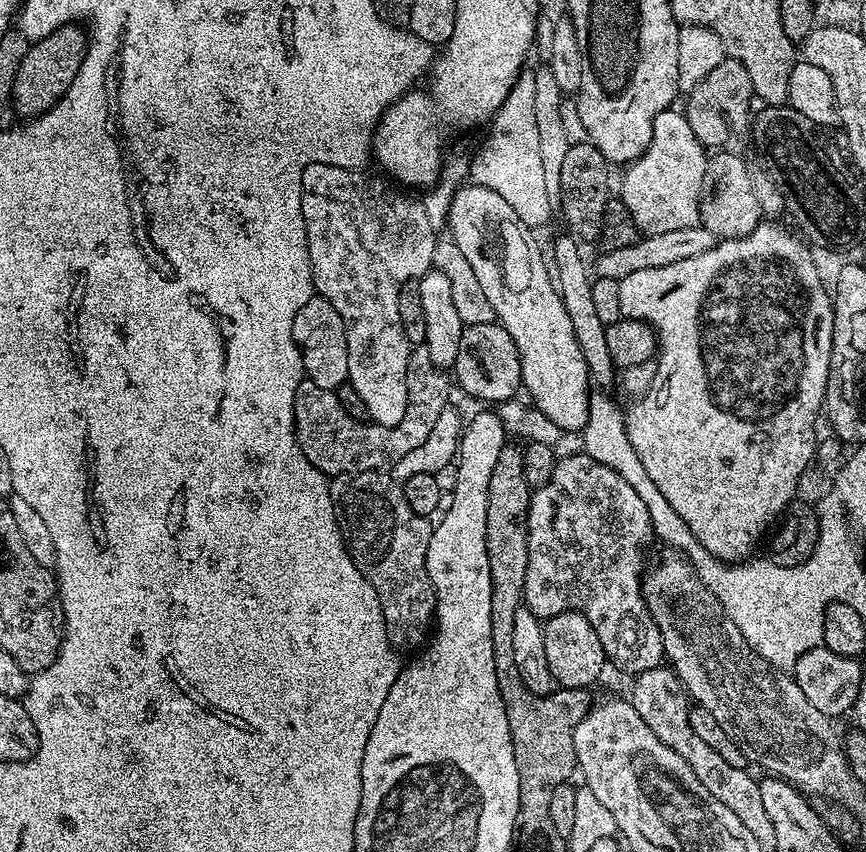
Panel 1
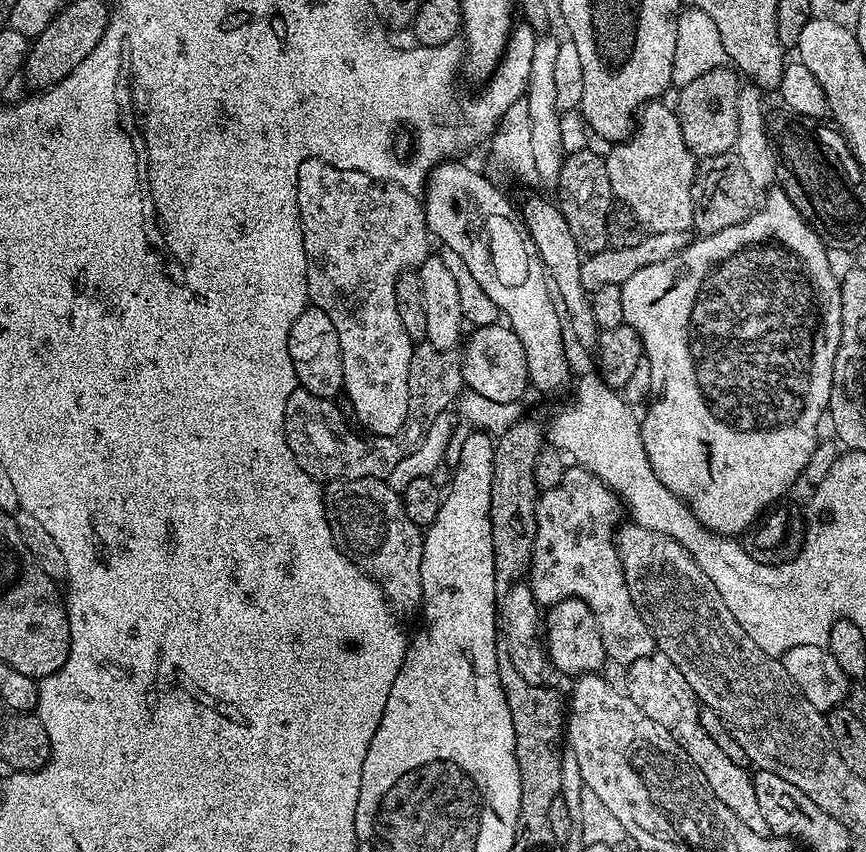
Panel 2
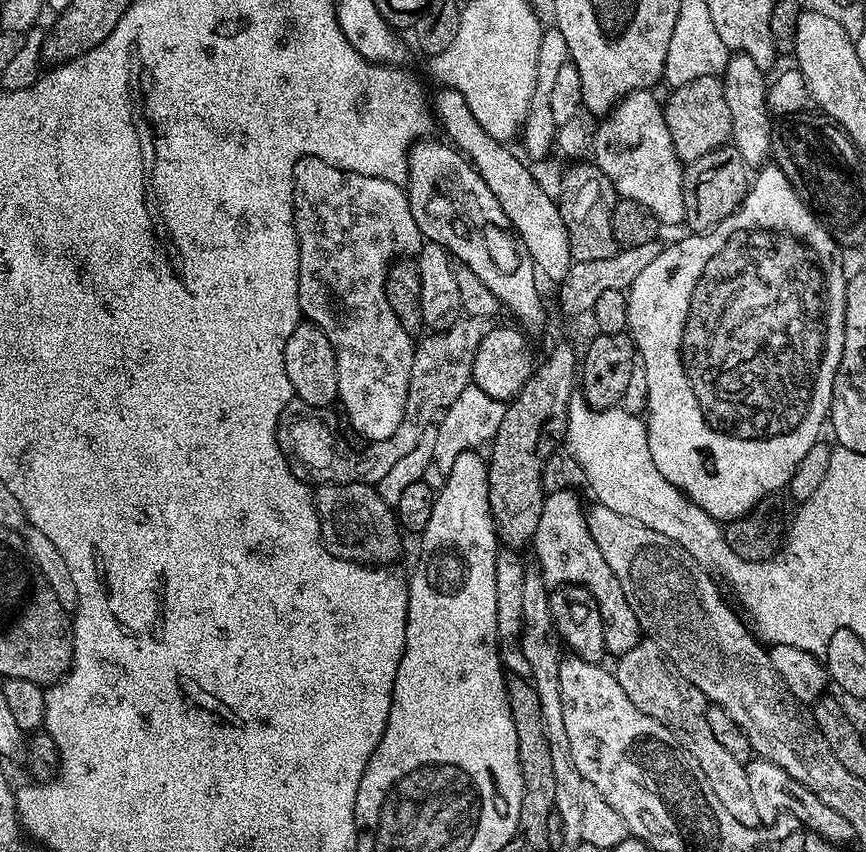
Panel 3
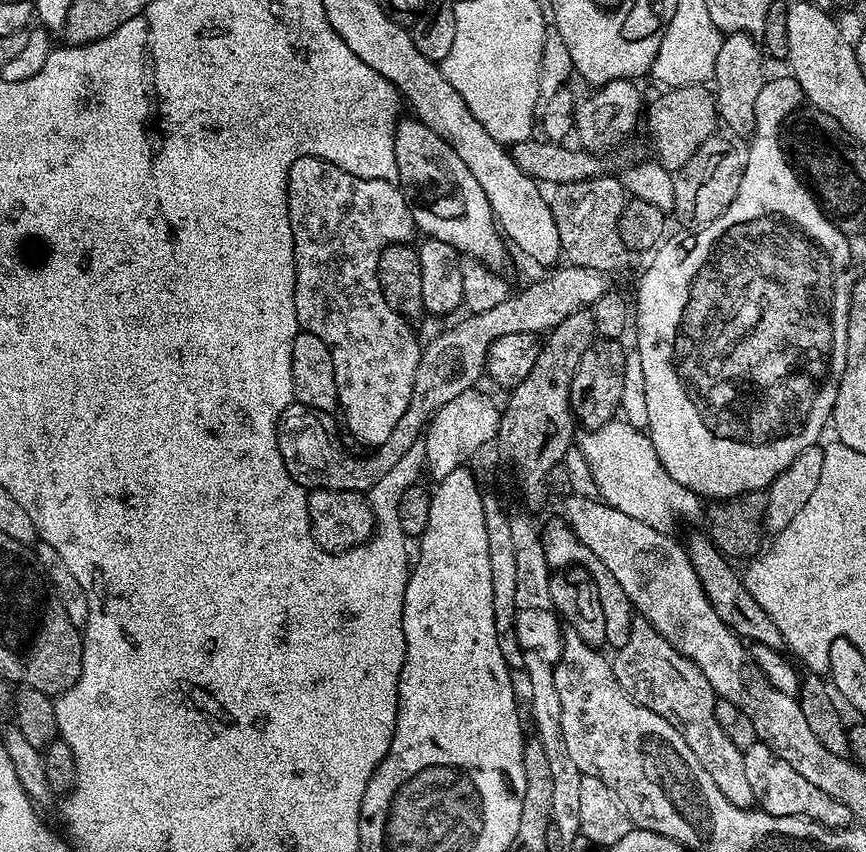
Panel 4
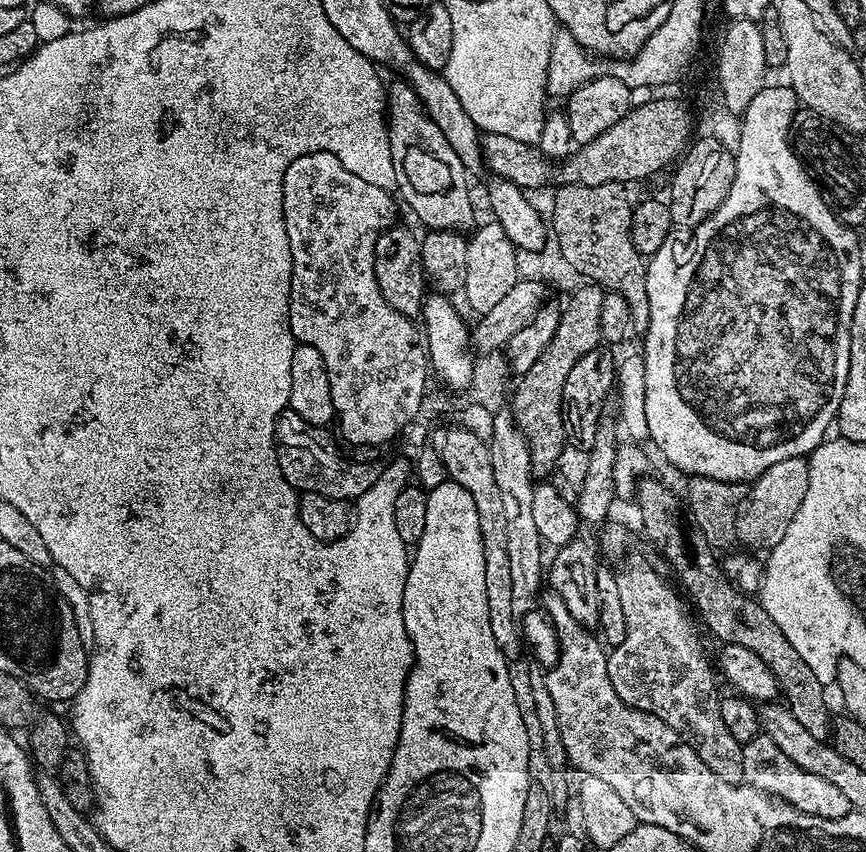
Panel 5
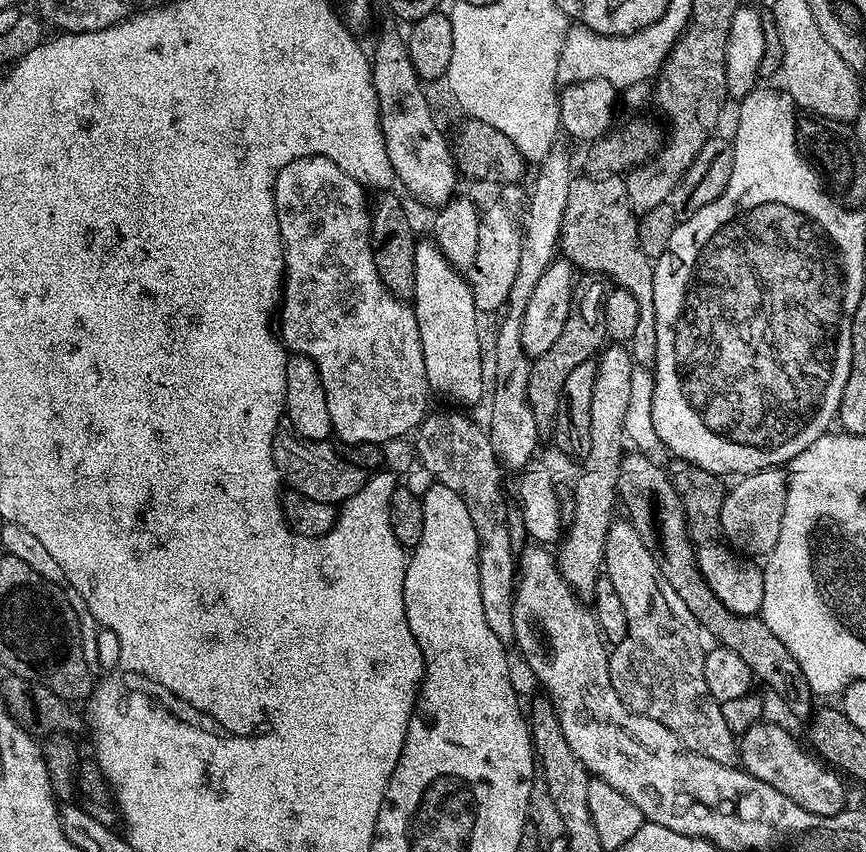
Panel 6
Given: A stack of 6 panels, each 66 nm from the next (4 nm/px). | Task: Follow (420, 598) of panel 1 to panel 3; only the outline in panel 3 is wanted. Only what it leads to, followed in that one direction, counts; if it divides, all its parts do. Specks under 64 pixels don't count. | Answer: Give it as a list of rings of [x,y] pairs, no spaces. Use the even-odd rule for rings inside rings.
[[[321,484],[315,489],[314,499],[320,519],[320,539],[330,554],[348,553],[351,559],[369,566],[388,566],[391,560],[399,558],[402,529],[393,505],[386,503],[373,485]]]

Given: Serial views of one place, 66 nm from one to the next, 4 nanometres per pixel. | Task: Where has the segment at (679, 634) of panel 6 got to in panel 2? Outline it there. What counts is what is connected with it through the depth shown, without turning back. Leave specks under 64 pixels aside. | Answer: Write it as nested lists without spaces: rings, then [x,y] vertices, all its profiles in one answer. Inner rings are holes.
[[[657,650],[646,658],[638,658],[638,662],[627,665],[625,672],[628,673],[624,676],[622,688],[634,702],[634,706],[638,706],[638,710],[642,710],[646,718],[654,718],[654,722],[658,722],[658,726],[662,726],[662,730],[669,732],[674,742],[678,742],[678,746],[686,750],[690,762],[698,766],[718,800],[730,806],[730,810],[734,810],[734,814],[738,814],[738,818],[742,818],[742,822],[746,822],[750,830],[763,836],[769,835],[766,818],[762,818],[762,809],[754,795],[752,772],[738,766],[731,758],[726,758],[722,746],[718,746],[718,742],[714,742],[714,738],[706,734],[700,721],[702,705],[696,699],[694,690],[690,690],[690,682],[682,678],[682,670],[678,670],[678,666],[674,666],[674,662],[670,662],[664,652]]]

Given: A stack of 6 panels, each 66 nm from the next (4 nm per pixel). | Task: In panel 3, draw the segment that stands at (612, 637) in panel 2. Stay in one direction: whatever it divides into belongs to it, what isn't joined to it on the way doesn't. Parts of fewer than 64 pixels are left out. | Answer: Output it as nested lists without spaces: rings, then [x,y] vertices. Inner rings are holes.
[[[569,490],[545,495],[542,518],[538,518],[538,530],[531,542],[531,547],[536,548],[535,563],[548,586],[557,583],[556,572],[572,572],[571,579],[590,590],[602,614],[605,649],[619,658],[641,643],[642,629],[634,610],[630,610],[630,602],[626,602],[626,594],[622,594],[618,578],[614,578],[614,570],[610,570],[606,558],[602,558],[602,550],[598,550],[598,542],[590,534],[585,505],[580,505],[576,494]]]

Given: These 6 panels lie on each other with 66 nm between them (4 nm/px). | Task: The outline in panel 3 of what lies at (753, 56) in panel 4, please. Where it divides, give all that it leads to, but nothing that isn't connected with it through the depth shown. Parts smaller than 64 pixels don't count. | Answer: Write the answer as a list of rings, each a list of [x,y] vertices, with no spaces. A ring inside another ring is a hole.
[[[735,53],[729,57],[722,73],[723,93],[730,109],[731,145],[738,150],[750,168],[761,167],[771,153],[773,123],[767,105],[765,71],[749,55]]]

